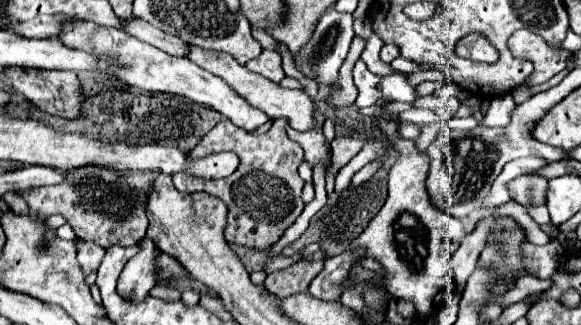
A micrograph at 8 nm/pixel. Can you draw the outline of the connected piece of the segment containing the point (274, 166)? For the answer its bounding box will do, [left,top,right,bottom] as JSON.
[173,119,305,249]

